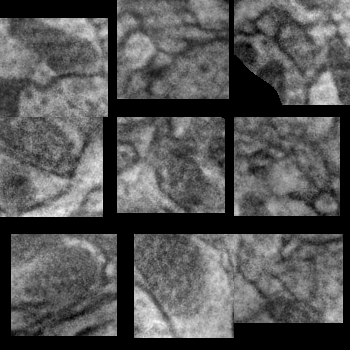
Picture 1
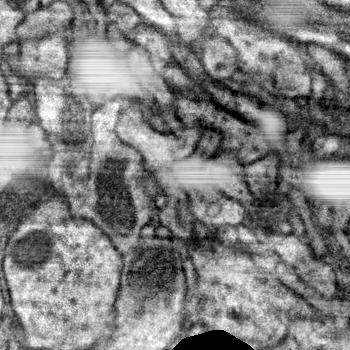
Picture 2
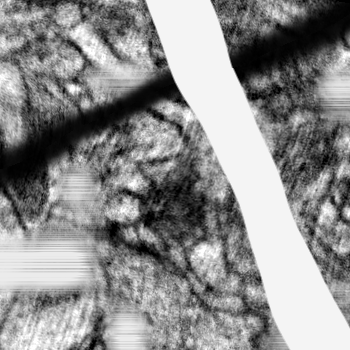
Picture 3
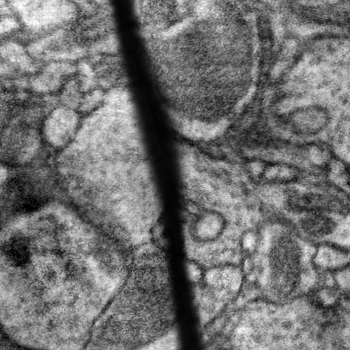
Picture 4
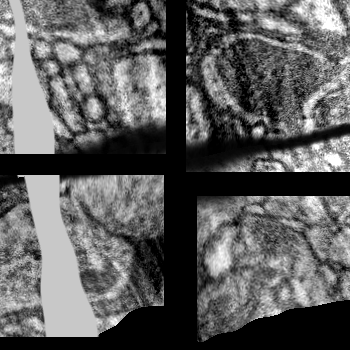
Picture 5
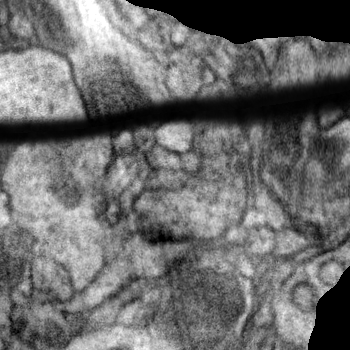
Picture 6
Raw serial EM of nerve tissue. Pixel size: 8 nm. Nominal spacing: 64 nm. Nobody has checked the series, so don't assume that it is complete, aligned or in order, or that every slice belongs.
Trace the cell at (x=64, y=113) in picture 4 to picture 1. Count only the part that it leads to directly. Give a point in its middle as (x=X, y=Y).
(x=322, y=33)

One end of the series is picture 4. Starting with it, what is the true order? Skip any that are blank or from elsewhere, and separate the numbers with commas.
4, 5, 6, 1, 3, 2

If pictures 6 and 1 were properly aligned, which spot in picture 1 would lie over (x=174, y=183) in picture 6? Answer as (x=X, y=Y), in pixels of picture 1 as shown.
(x=328, y=135)

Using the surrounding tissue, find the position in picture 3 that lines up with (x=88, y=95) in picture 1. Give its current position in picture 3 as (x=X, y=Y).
(x=1, y=232)

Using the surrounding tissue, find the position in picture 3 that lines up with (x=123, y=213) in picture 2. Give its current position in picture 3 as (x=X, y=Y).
(x=37, y=182)

